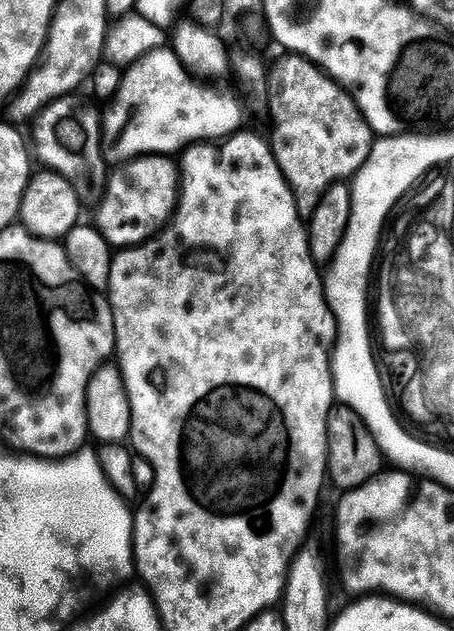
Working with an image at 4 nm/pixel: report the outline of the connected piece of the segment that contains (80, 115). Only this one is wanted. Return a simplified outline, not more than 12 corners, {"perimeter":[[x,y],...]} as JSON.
{"perimeter":[[64,96],[34,123],[45,168],[78,178],[99,155],[100,111]]}

